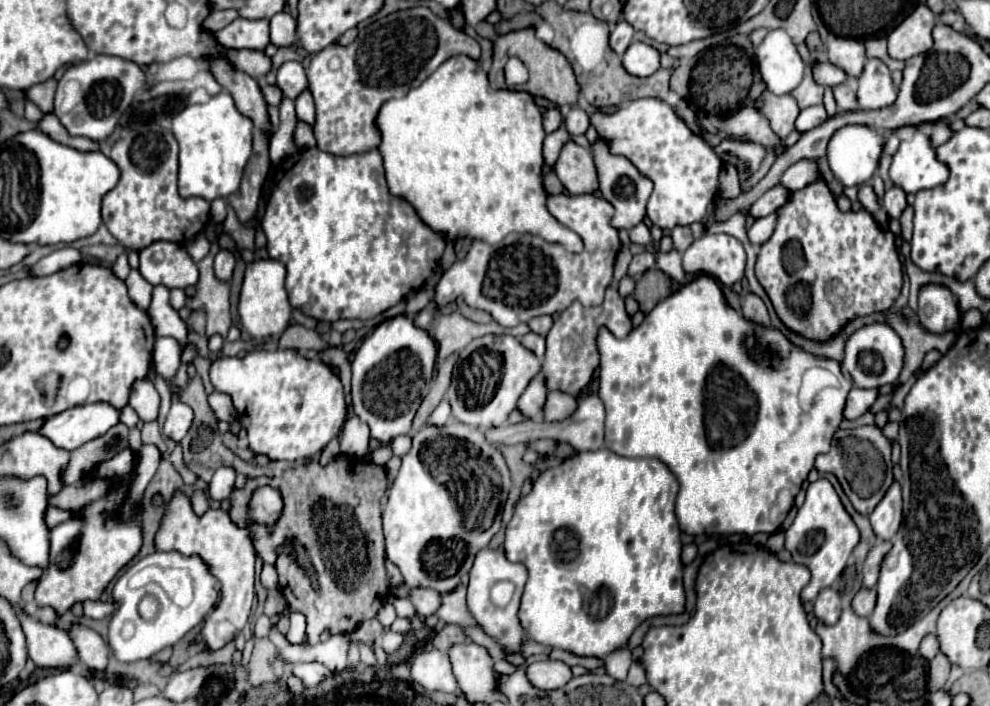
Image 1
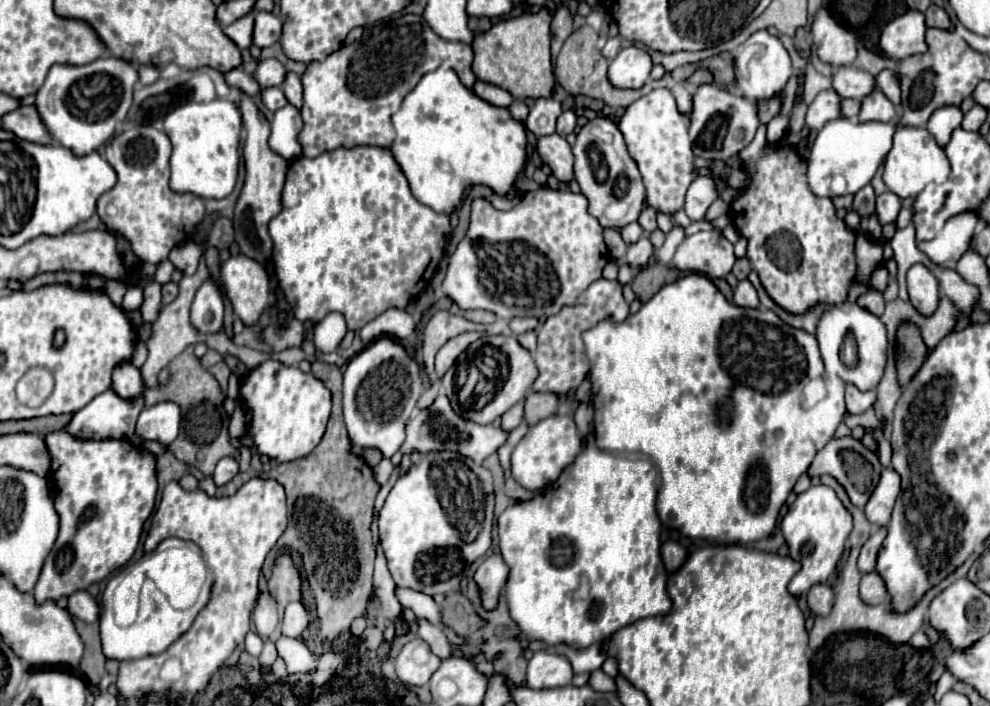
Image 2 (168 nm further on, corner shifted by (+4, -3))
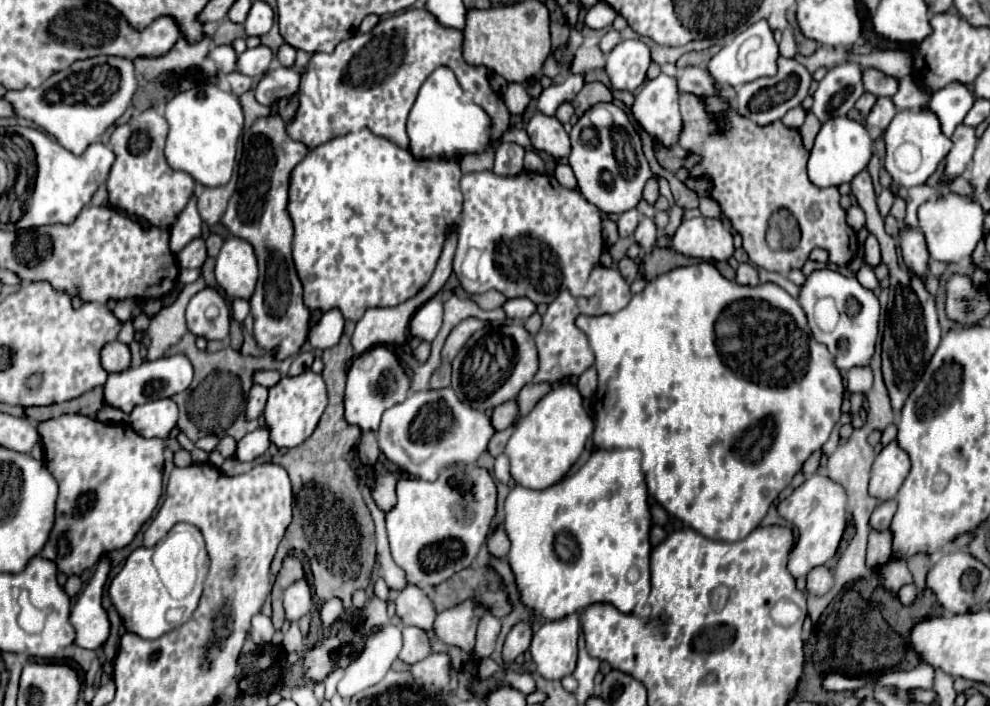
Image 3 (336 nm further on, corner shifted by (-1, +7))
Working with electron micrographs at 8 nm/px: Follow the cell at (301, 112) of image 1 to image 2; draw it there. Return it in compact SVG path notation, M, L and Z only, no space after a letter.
M292 71L286 73L284 77L284 83L282 83L282 91L286 95L286 99L294 105L294 107L302 107L302 83L300 83L300 77Z

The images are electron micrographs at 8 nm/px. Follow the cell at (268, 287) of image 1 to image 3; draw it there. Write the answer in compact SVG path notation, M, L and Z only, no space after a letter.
M229 237L217 255L215 277L227 297L249 301L257 283L257 259L253 247L239 237Z

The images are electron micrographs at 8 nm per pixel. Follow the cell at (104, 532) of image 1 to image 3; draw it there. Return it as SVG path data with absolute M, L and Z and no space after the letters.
M61 415L39 423L37 429L45 447L45 465L59 483L57 521L41 555L51 559L67 577L81 575L111 551L127 547L151 517L163 491L165 439L145 439L135 435L129 425L103 425L97 419L83 415Z

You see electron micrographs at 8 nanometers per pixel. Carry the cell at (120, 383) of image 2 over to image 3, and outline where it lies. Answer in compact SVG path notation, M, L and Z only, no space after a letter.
M121 341L107 343L101 351L101 365L107 373L121 373L131 367L131 349Z

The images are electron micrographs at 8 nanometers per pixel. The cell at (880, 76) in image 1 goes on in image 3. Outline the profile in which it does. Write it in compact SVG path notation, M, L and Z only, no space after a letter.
M879 97L875 107L867 115L867 125L877 127L877 129L885 129L891 123L891 119L895 117L895 113L897 113L897 107L893 105L891 97Z

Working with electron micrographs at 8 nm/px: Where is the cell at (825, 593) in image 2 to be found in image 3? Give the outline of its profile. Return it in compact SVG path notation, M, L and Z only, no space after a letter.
M815 567L807 575L807 591L811 595L825 595L833 587L833 575L827 567Z

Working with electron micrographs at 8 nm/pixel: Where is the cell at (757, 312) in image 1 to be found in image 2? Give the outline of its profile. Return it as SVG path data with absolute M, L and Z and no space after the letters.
M748 279L740 281L738 287L734 289L734 303L742 305L742 307L752 307L752 309L756 309L760 305L756 289L754 289L754 285Z

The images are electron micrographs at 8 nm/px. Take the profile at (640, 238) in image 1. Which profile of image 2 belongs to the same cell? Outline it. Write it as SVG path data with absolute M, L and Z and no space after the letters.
M634 221L634 223L628 223L626 227L622 227L620 233L622 233L624 243L626 243L626 245L632 245L634 241L638 241L638 239L642 237L642 227L640 227L640 223Z

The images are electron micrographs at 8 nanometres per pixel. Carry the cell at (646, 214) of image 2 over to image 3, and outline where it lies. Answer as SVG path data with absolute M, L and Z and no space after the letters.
M649 179L649 181L647 181L645 191L643 191L643 199L645 199L649 205L655 205L655 201L659 199L659 187L657 187L657 181L655 181L655 179Z

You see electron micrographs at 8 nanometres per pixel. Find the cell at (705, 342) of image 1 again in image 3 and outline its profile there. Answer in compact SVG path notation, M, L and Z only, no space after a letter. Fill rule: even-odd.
M697 263L689 267L677 267L653 281L647 283L647 287L633 295L631 303L617 311L597 317L579 315L577 327L587 335L589 345L595 353L595 367L599 373L599 387L595 393L595 431L593 431L593 443L601 449L625 449L625 447L637 447L643 453L643 471L647 475L647 487L649 493L655 497L655 501L673 517L683 521L685 525L693 527L701 535L715 539L715 541L739 541L745 539L751 531L755 531L763 517L767 515L773 501L779 497L779 493L791 483L793 475L801 471L803 463L809 459L809 455L823 447L823 443L829 439L835 423L841 417L841 403L845 399L845 385L843 377L831 377L833 367L829 367L829 351L827 347L819 345L813 335L811 327L807 327L807 315L803 315L803 307L799 307L799 301L793 299L789 293L785 293L781 287L773 283L749 287L749 285L737 285L735 281L725 279L713 263ZM783 387L783 413L779 407L779 389Z

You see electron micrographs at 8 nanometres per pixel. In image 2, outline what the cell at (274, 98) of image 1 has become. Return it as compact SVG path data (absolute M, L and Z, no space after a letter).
M240 67L230 69L230 71L224 75L224 79L226 79L226 83L228 83L230 87L236 87L236 89L244 91L244 93L250 95L250 97L258 97L258 93L260 93L260 85L254 81L254 77L248 75L248 73L244 73Z

